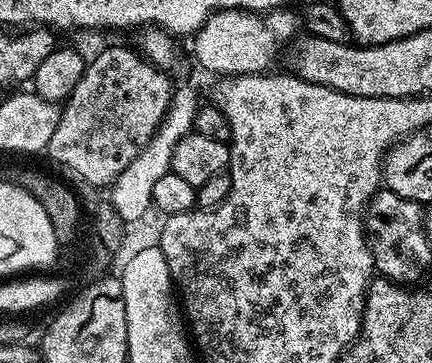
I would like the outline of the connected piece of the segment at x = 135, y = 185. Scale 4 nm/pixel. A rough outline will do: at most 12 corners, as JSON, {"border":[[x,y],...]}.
{"border":[[187,88],[141,154],[110,184],[123,221],[152,203],[176,142],[193,130],[197,103]]}

